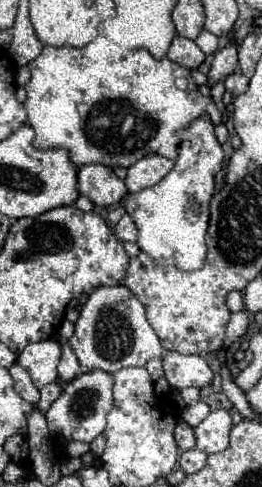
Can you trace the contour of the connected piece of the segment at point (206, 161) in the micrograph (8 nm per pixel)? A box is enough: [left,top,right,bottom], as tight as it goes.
[124,113,224,271]

